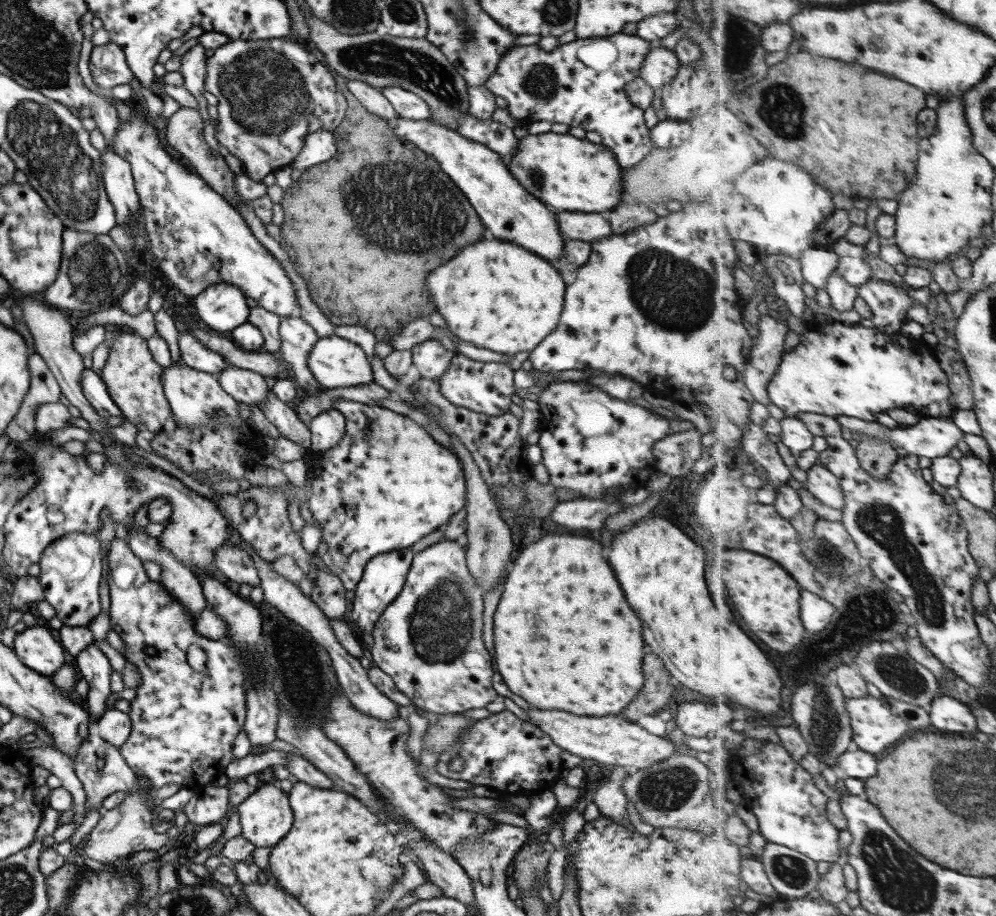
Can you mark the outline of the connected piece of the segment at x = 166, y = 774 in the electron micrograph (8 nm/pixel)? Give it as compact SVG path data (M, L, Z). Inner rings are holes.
M114 536L112 540L109 540L109 548L107 548L105 560L107 560L107 566L109 566L109 571L107 572L109 628L110 630L113 630L113 632L116 632L125 644L123 651L119 651L121 656L123 656L123 659L133 664L141 674L141 684L135 688L135 698L129 702L130 708L127 713L128 718L130 719L131 732L129 733L127 740L123 742L123 745L119 747L118 752L135 775L147 777L147 780L151 781L152 788L158 789L161 786L165 786L165 784L173 783L180 787L195 789L201 785L210 784L211 781L218 779L219 776L224 774L225 766L233 760L232 755L230 754L233 739L235 739L237 732L242 730L242 725L244 724L246 710L244 708L244 692L246 692L246 688L244 688L244 668L241 667L238 662L238 658L241 658L241 654L237 652L237 648L235 648L227 638L221 637L212 640L198 634L194 628L195 617L191 618L191 614L187 614L187 612L183 610L183 606L179 605L175 598L171 598L171 594L161 586L159 581L153 582L147 578L141 561L130 551L125 538L122 539ZM191 644L197 644L197 646L205 652L207 657L204 670L200 672L191 669L185 660L185 650L187 650Z

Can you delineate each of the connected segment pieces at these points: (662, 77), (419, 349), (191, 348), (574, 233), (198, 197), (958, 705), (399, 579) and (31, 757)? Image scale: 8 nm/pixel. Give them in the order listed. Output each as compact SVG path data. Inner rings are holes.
M653 44L641 62L639 77L658 90L673 80L680 64L672 50Z
M435 337L421 344L415 344L410 348L413 366L424 379L437 379L449 366L454 354L451 350L445 350L439 346L440 342Z
M180 328L176 332L176 338L180 358L187 366L211 375L219 375L219 371L225 367L225 360L220 354L207 349L205 345L201 345L187 331Z
M561 212L555 216L559 234L565 240L583 240L593 242L595 238L609 236L611 230L599 214Z
M131 112L131 116L128 121L123 122L119 120L119 126L117 126L117 134L113 136L113 142L111 146L107 146L105 142L105 149L113 151L113 153L119 155L122 159L129 162L129 168L131 169L131 176L134 182L135 193L138 195L139 204L142 205L142 220L143 220L143 233L145 238L149 239L149 244L151 245L151 251L155 255L157 262L159 263L159 270L161 271L162 277L166 278L171 282L173 286L178 290L181 297L188 298L194 297L196 294L199 294L207 286L215 284L217 282L226 282L236 286L241 290L243 296L253 298L257 305L261 308L267 310L267 312L273 312L280 318L296 316L298 314L299 305L297 305L297 297L295 297L295 287L291 283L291 279L287 277L285 270L281 267L281 264L272 256L265 247L261 246L259 240L251 234L249 228L245 225L245 222L242 220L241 216L230 206L230 204L225 200L225 198L215 192L203 179L197 174L189 172L188 168L185 168L175 162L165 150L163 146L159 144L157 134L155 133L155 128L147 124L147 121L141 120L138 116L135 116Z
M939 696L932 705L930 720L939 730L947 730L949 734L957 732L977 732L977 718L971 708L957 698Z
M403 547L388 553L375 555L365 563L361 578L354 588L351 608L352 630L359 638L363 632L371 632L377 617L399 594L399 590L401 590L403 582L405 582L405 576L409 570L413 553L410 547Z
M46 745L27 750L15 748L15 750L27 761L27 764L30 766L37 764L37 766L49 770L49 773L60 780L61 787L71 795L72 822L75 828L79 827L85 816L85 792L80 780L75 776L73 761L65 753L61 753L59 749L53 749Z

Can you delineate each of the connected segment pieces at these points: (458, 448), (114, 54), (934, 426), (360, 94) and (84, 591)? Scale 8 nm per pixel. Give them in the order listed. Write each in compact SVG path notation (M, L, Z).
M448 435L453 445L453 452L461 462L462 472L466 484L467 494L467 534L465 543L465 565L471 570L471 574L475 576L475 580L483 586L483 590L489 590L497 576L503 572L507 560L509 560L509 552L511 552L511 536L509 536L509 521L500 517L496 503L489 494L488 487L481 480L477 466L473 462L471 455L467 452L465 446L461 444L457 436Z
M115 43L92 46L89 52L88 69L92 81L101 88L113 88L130 84L135 78L125 62L123 51Z
M921 416L917 424L896 426L889 429L888 441L905 448L908 454L917 454L925 458L949 456L951 450L963 440L964 432L955 424L943 418Z
M347 81L347 90L359 101L369 113L385 119L389 124L395 122L395 111L379 89L373 88L365 81Z
M83 532L63 534L43 549L37 564L43 600L54 608L55 616L63 625L83 627L99 614L97 590L101 582L101 552L95 535Z

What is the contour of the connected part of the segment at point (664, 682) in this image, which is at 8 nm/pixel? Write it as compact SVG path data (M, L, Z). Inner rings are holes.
M653 654L643 656L643 688L645 692L639 692L631 704L621 712L621 718L627 718L629 722L641 718L641 716L654 715L665 708L665 702L669 694L673 696L673 686L669 684L669 674L665 667Z

